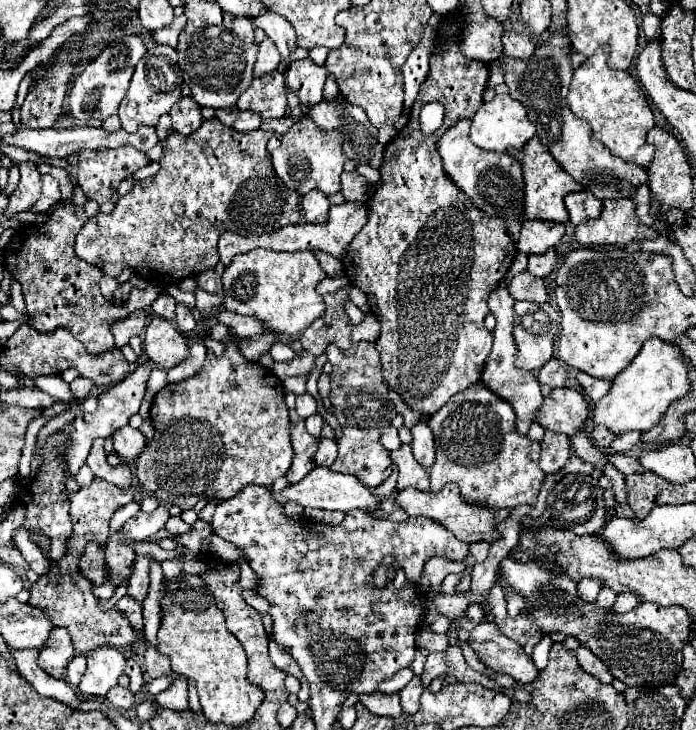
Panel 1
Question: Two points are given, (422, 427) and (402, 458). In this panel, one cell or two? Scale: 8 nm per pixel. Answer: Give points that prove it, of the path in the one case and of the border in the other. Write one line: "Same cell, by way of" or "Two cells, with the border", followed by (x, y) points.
Two cells, with the border (411, 445), (412, 453), (414, 454), (416, 461), (418, 461), (418, 463), (422, 465), (422, 467), (426, 469), (426, 471), (429, 474)

